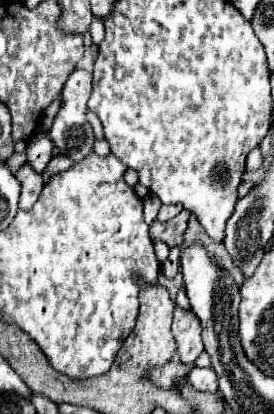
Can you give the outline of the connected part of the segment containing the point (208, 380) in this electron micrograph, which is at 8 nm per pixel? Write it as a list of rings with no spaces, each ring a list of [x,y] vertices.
[[[195,367],[189,375],[187,375],[187,381],[197,389],[197,391],[209,391],[209,393],[215,393],[217,391],[217,375],[213,369],[205,367],[205,369],[199,369]]]

